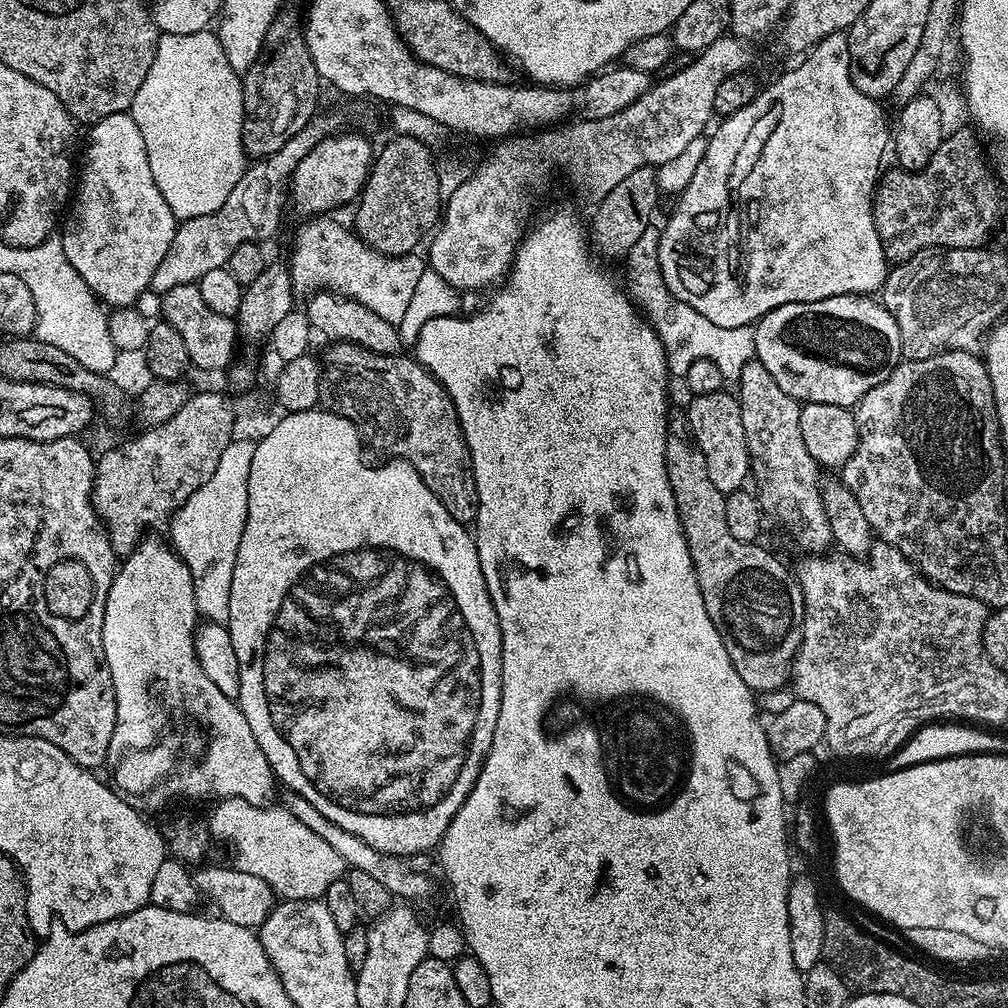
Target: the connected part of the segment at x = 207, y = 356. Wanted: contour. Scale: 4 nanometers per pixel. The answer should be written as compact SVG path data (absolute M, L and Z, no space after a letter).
M199 283L174 286L168 290L162 296L159 315L163 323L174 326L174 330L182 334L182 342L186 342L186 350L190 350L193 369L220 372L233 363L232 355L236 352L236 340L238 341L238 325L233 317L214 314L214 310L206 306Z

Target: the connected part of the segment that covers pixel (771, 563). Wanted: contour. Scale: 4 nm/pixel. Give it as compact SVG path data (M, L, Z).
M684 414L673 415L668 421L666 474L678 506L686 546L690 546L690 558L694 562L694 574L698 578L698 590L702 590L706 614L710 614L726 646L726 654L730 654L730 662L734 662L734 670L738 670L738 678L742 678L742 682L746 682L746 686L756 694L783 689L789 683L792 662L804 633L804 595L799 579L793 569L791 572L774 553L767 552L763 543L738 542L738 538L730 534L730 526L726 523L725 493L720 492L710 479L706 458L702 458L702 450L698 450L698 442Z

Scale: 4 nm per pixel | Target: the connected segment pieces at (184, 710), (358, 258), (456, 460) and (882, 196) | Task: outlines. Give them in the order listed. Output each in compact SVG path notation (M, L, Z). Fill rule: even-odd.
M141 539L133 552L123 557L122 563L116 569L116 576L112 579L110 594L106 598L106 614L102 626L102 642L104 643L104 660L110 670L110 678L114 682L116 695L116 725L114 734L110 738L107 763L112 764L112 780L117 792L129 801L134 808L143 809L145 813L156 812L167 806L171 800L212 800L219 802L230 798L242 798L251 804L268 806L273 803L272 795L278 789L276 775L266 762L266 754L262 754L262 746L254 738L254 730L250 730L250 722L246 722L246 714L242 714L236 700L226 698L210 678L206 678L206 670L196 660L196 634L198 627L198 613L194 602L194 586L190 578L190 570L182 562L171 543L160 540Z
M311 217L302 222L300 237L295 240L292 258L288 261L293 291L298 294L332 291L358 301L386 322L397 325L404 318L415 287L428 268L425 257L418 252L384 256L365 244L355 231L332 218Z
M332 342L322 356L326 371L322 380L326 392L332 395L331 411L348 419L360 431L363 443L376 452L385 452L385 457L404 460L430 486L430 490L450 510L455 520L465 526L471 525L476 518L476 483L472 477L471 467L466 466L466 449L464 435L458 422L454 402L448 392L432 377L431 372L411 355L385 354L372 352L357 344Z
M968 128L958 129L953 136L945 135L923 171L893 170L881 175L874 189L872 213L884 256L889 262L909 260L923 248L978 248L989 243L988 235L1000 220L1000 188L984 161L984 152L976 141L977 133Z

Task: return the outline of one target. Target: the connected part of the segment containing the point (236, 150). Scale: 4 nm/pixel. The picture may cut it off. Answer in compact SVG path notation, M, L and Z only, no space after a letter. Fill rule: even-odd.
M212 30L192 34L163 33L157 42L153 65L134 95L130 115L138 122L138 130L142 130L142 142L146 142L146 158L150 158L154 182L158 182L158 190L162 190L162 198L166 198L166 206L170 206L177 221L214 214L246 169L242 142L244 85L241 73L230 66L219 35Z

